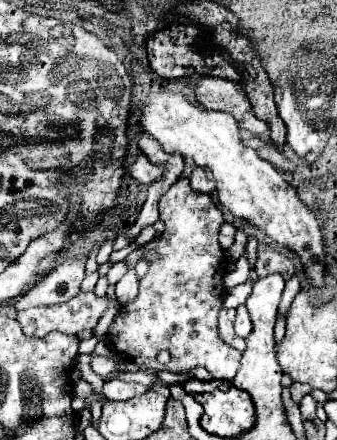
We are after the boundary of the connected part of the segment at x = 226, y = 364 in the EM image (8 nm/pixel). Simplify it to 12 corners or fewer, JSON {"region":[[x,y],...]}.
{"region":[[172,188],[114,352],[232,380],[218,336],[228,272],[210,196]]}

